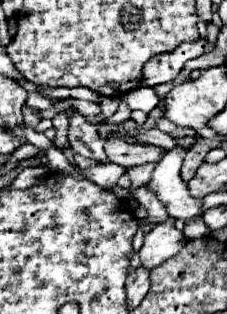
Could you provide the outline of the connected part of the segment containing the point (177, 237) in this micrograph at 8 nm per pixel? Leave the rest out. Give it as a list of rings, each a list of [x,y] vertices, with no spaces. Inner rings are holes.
[[[162,222],[154,226],[150,232],[144,234],[144,244],[140,248],[140,260],[142,266],[148,270],[162,264],[162,260],[174,256],[180,252],[180,248],[186,244],[186,238],[180,230],[172,226],[172,222]]]

